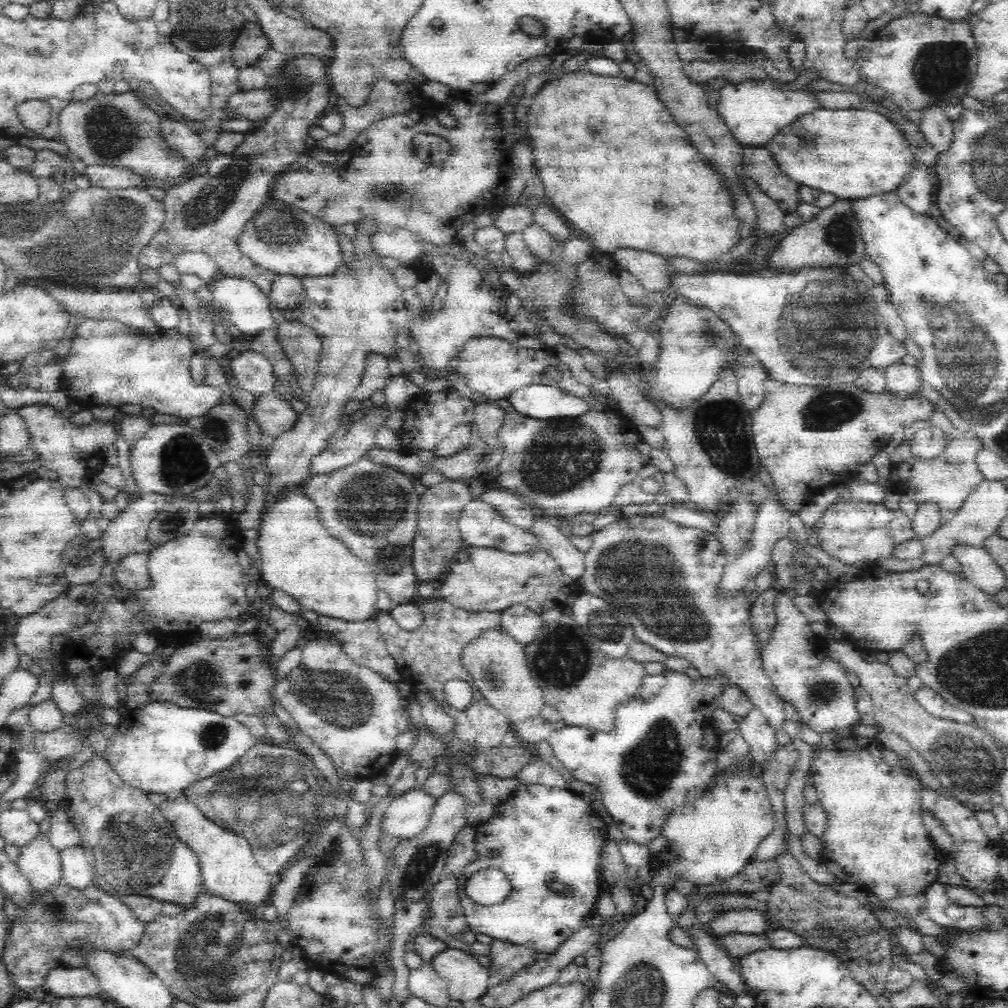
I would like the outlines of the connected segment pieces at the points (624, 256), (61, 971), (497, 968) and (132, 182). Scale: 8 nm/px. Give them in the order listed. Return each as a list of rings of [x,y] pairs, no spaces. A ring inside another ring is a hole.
[[[618,248],[610,254],[619,271],[632,274],[647,292],[668,288],[673,271],[663,256],[630,248]]]
[[[54,968],[45,979],[47,993],[59,998],[98,997],[100,988],[94,974],[86,968]]]
[[[492,940],[490,944],[489,977],[497,984],[514,980],[518,972],[528,970],[537,962],[537,953],[530,948],[516,946],[500,940]]]
[[[90,164],[86,166],[83,176],[88,178],[88,187],[92,188],[112,190],[143,187],[142,177],[126,168]]]

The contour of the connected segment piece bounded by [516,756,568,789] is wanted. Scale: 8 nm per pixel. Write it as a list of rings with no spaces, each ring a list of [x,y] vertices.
[[[537,756],[528,762],[516,777],[519,782],[526,784],[543,784],[548,788],[568,788],[567,776],[559,773],[555,765]]]

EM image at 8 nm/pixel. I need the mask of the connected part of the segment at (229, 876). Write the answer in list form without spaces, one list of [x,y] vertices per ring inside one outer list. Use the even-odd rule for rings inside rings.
[[[184,795],[163,802],[159,809],[174,827],[174,837],[187,844],[198,857],[203,887],[210,895],[234,904],[246,904],[250,910],[262,910],[273,891],[270,876],[257,863],[249,842],[240,834],[227,831],[206,818]]]

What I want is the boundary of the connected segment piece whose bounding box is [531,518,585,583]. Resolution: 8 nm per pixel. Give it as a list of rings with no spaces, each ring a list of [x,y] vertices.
[[[543,518],[536,519],[531,534],[536,536],[540,547],[554,557],[560,570],[579,583],[585,571],[585,554],[574,547],[572,539],[564,536],[558,527],[548,524]]]

